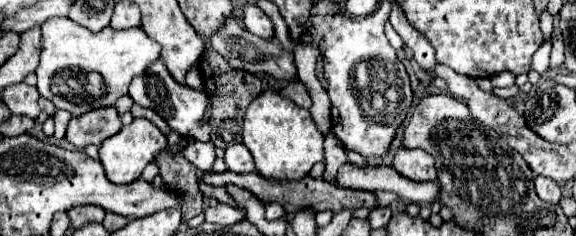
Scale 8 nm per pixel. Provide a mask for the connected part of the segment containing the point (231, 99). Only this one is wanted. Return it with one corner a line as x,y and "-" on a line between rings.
212,52
210,56
202,54
200,58
200,68
202,68
202,78
206,84
206,94
212,100
212,144
218,148
228,148
230,144
242,142
242,120
248,104
262,92
262,84
254,74
248,74
244,70
230,70
226,60

